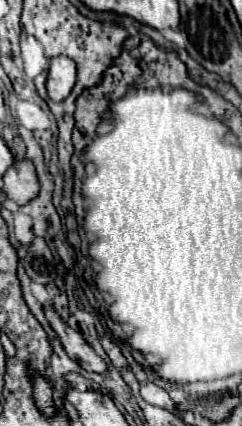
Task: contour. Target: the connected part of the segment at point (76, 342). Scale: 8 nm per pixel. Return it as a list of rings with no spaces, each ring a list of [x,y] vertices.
[[[45,309],[45,315],[47,315],[47,321],[51,323],[51,327],[55,329],[55,333],[59,335],[61,345],[71,359],[75,359],[85,371],[95,371],[101,375],[107,373],[107,363],[93,351],[93,347],[83,339],[83,335],[79,331],[71,329],[65,321],[61,321],[55,311]]]

